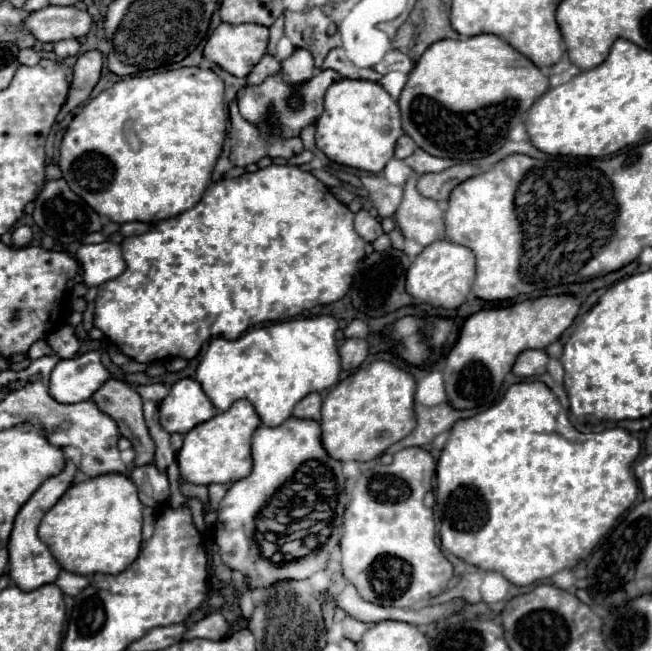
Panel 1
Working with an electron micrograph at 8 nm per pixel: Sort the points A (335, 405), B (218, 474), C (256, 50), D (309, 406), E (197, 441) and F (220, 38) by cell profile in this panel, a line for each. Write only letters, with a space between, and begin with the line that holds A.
A
B E
C F
D

